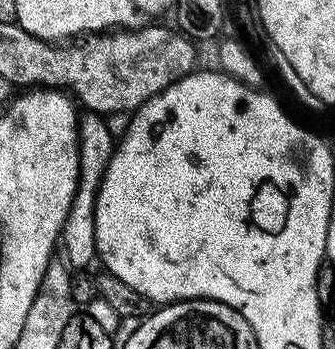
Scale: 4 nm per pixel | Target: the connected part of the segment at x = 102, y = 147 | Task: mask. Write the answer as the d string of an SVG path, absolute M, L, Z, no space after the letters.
M94 112L86 113L78 123L78 142L81 148L81 176L72 207L62 230L61 248L65 250L66 263L75 270L88 269L96 259L94 202L97 199L98 186L103 172L115 149L115 135L106 126L105 118Z

